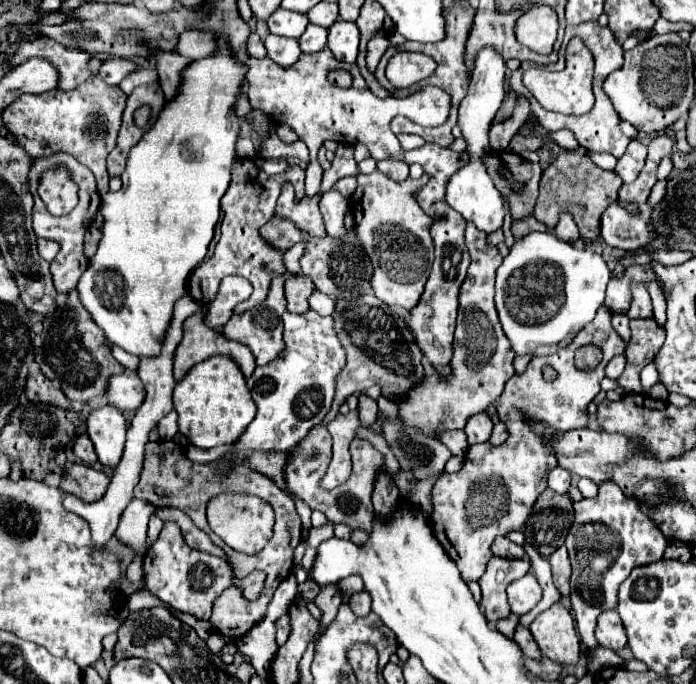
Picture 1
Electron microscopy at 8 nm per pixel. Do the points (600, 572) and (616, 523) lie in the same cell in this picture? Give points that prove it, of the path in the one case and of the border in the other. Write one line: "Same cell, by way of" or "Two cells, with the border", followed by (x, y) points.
Same cell, by way of (606, 548)

